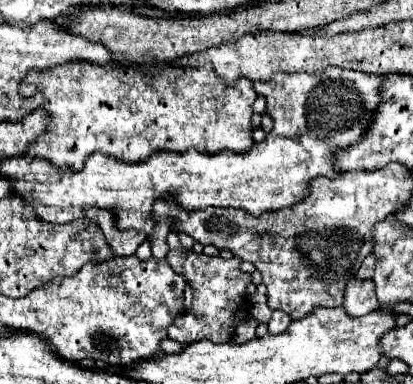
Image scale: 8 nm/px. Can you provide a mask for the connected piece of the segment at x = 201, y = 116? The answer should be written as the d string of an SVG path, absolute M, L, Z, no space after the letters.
M66 62L60 66L52 66L46 70L28 70L28 74L20 82L20 96L32 98L42 92L50 124L36 142L30 144L24 156L44 158L52 166L58 168L82 168L82 162L94 154L102 152L122 162L144 162L156 150L168 152L186 152L194 148L204 154L218 154L224 150L230 152L246 152L252 142L252 102L256 100L256 92L252 88L252 80L240 78L236 84L224 84L214 72L210 64L204 66L182 66L178 70L138 70L138 68L116 68L108 70L90 62Z

